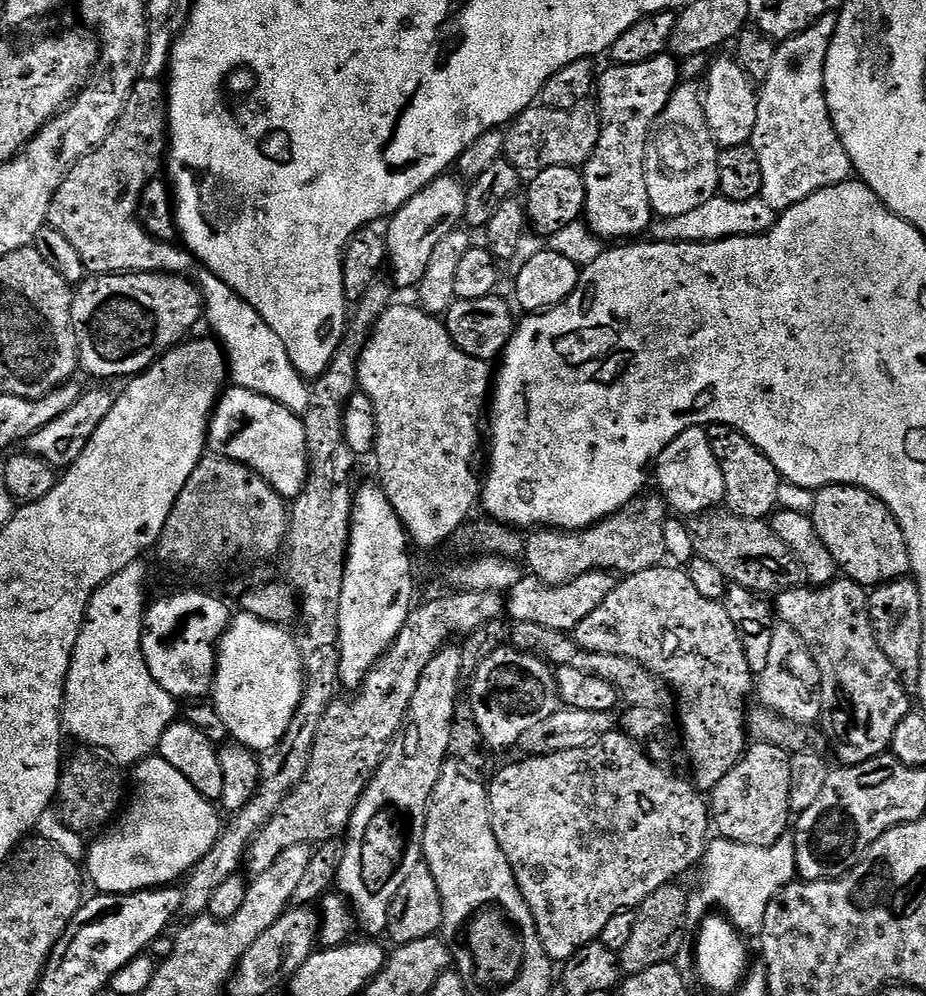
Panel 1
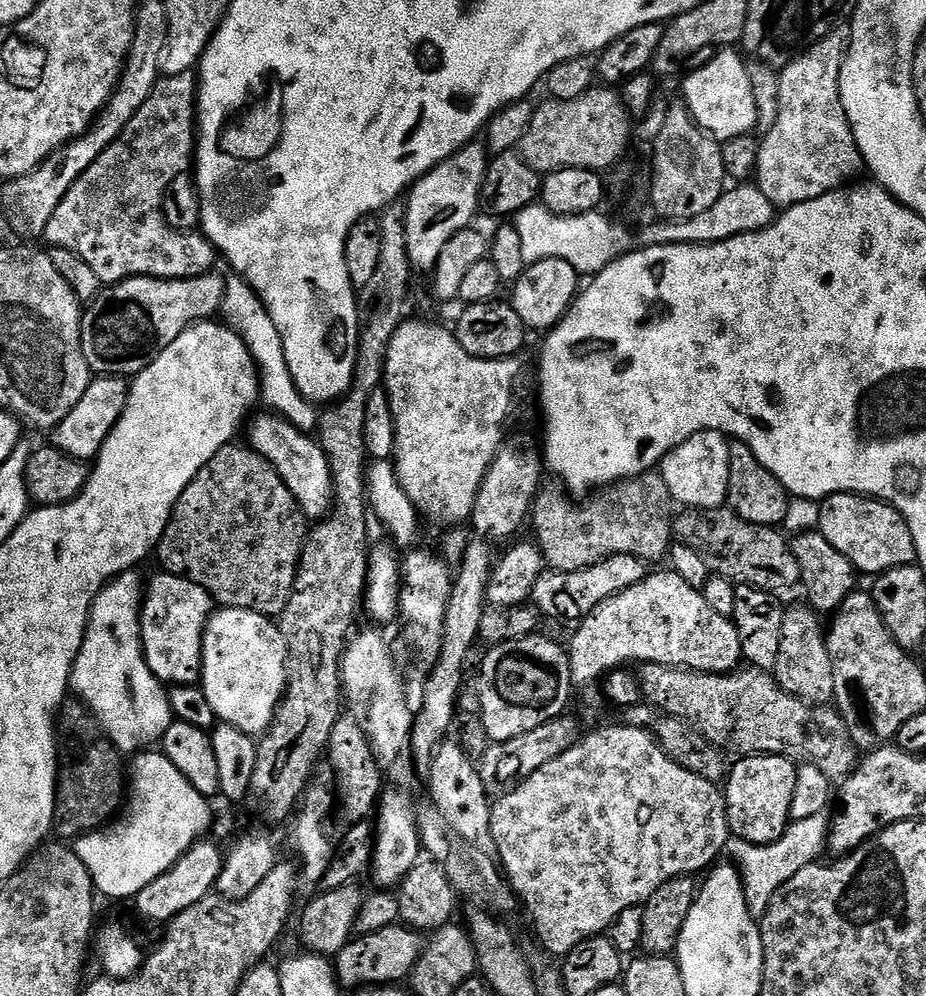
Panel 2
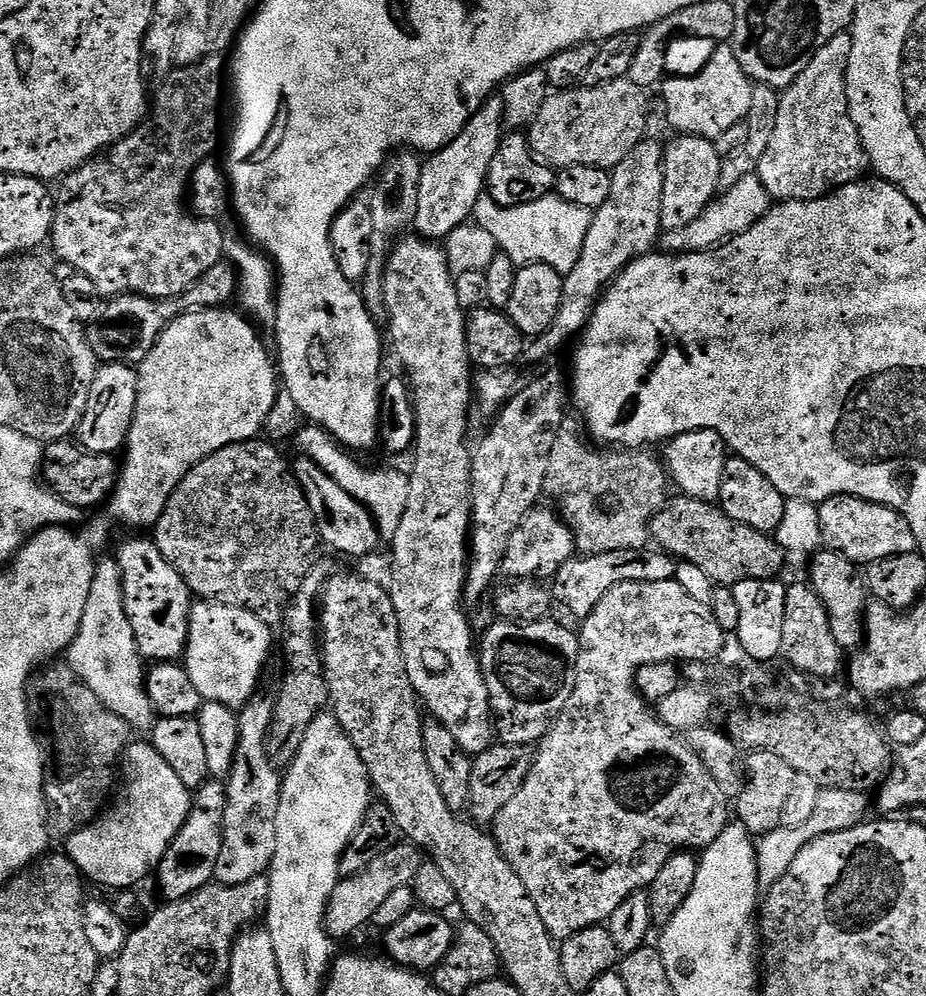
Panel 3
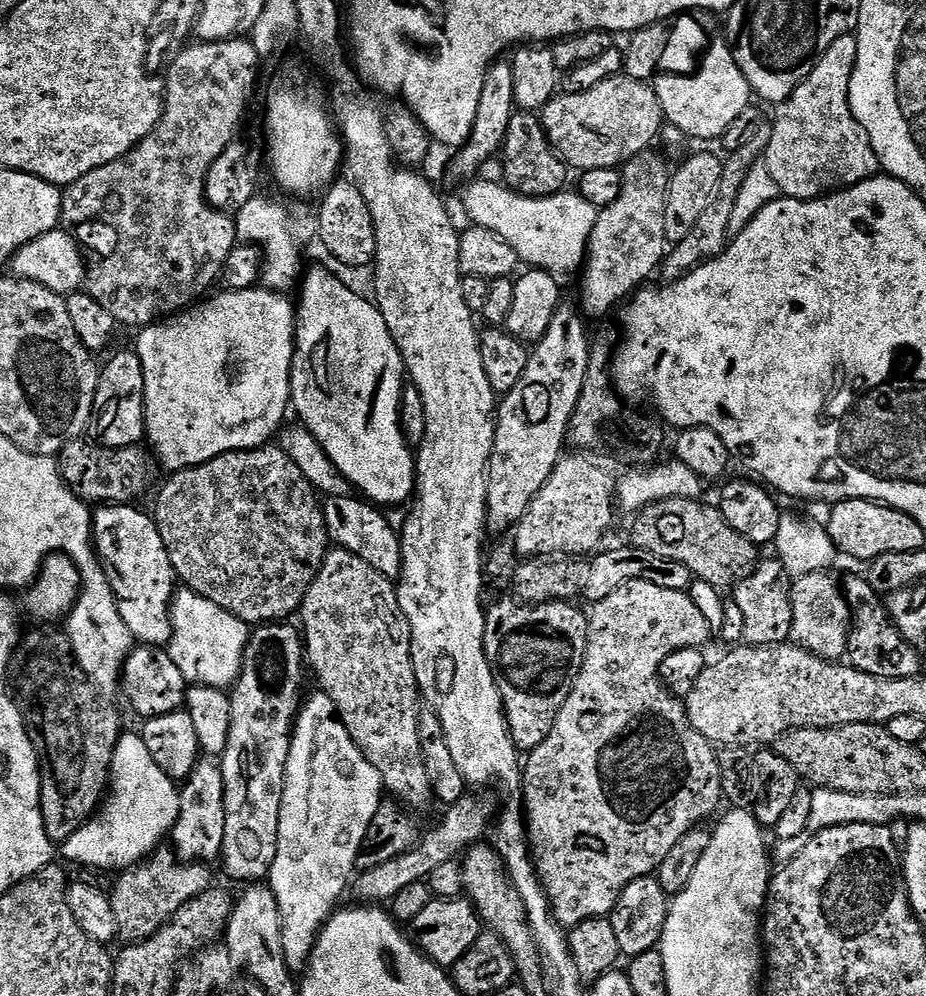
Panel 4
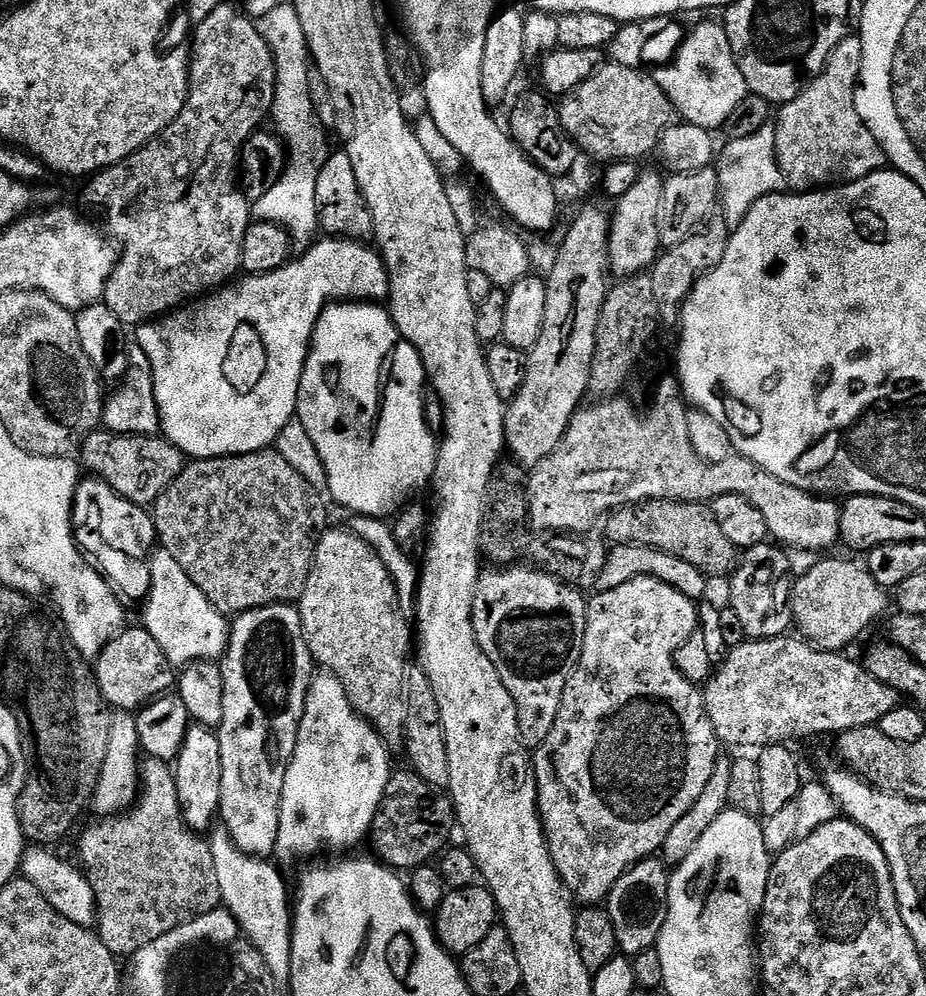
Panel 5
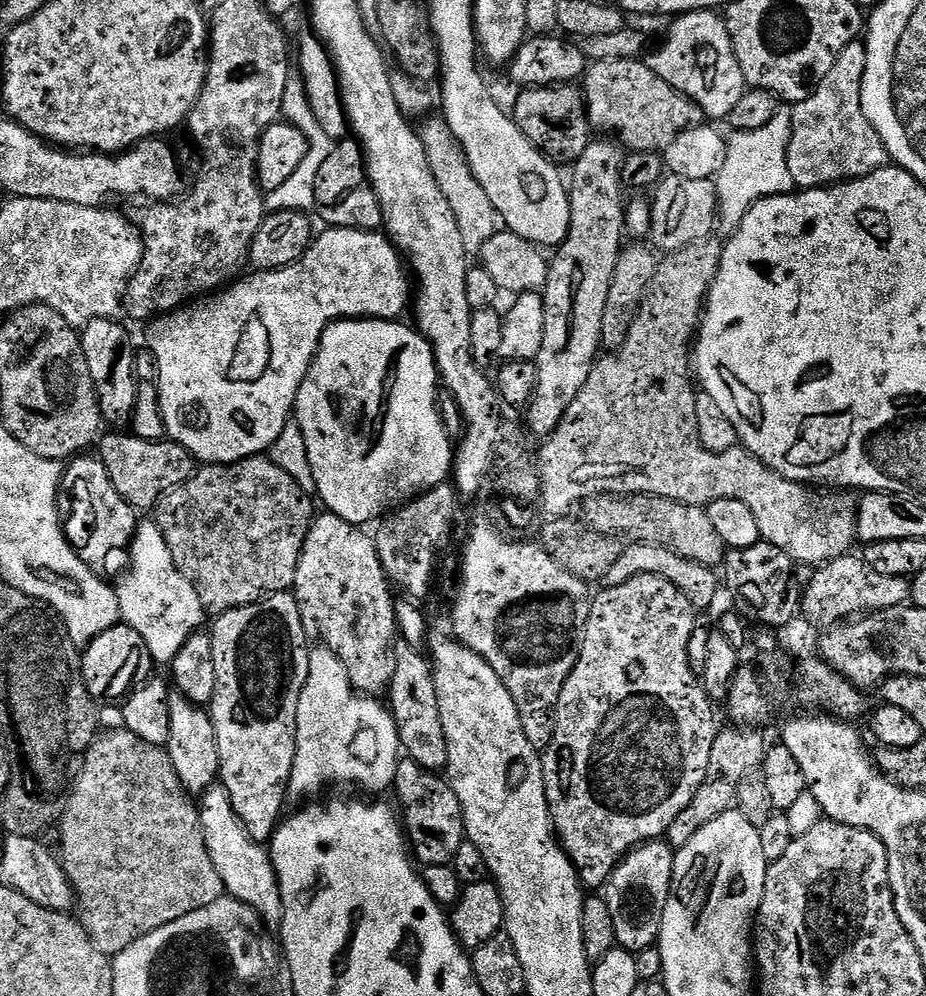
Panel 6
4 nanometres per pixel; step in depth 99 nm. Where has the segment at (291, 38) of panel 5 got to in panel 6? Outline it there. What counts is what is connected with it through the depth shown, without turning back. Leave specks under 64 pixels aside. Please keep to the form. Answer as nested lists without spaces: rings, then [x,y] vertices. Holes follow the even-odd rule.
[[[292,72],[288,75],[286,90],[283,91],[281,117],[302,132],[303,137],[306,138],[307,152],[306,156],[302,158],[302,162],[298,164],[298,168],[294,170],[294,173],[282,185],[265,195],[265,209],[269,213],[310,210],[316,205],[314,186],[317,184],[318,171],[320,171],[329,154],[332,153],[334,140],[326,134],[317,116],[315,116],[308,99],[306,81],[299,73]]]

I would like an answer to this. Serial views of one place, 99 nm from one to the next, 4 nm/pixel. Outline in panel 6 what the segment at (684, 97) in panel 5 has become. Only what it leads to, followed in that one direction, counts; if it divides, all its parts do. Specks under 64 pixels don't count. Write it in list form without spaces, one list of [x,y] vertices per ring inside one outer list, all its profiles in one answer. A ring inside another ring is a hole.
[[[701,10],[677,15],[672,22],[664,45],[652,57],[647,57],[648,68],[662,82],[697,104],[705,117],[723,121],[746,90],[744,75],[732,49],[727,19],[715,11]]]

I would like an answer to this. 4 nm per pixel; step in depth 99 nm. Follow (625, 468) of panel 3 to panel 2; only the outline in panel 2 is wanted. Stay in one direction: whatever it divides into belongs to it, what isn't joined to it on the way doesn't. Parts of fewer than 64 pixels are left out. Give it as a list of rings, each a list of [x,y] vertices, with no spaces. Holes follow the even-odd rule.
[[[659,471],[619,480],[591,493],[583,502],[560,492],[541,491],[530,513],[530,524],[536,527],[535,543],[544,549],[549,569],[573,572],[618,554],[634,554],[649,562],[669,555],[674,544],[674,501]]]

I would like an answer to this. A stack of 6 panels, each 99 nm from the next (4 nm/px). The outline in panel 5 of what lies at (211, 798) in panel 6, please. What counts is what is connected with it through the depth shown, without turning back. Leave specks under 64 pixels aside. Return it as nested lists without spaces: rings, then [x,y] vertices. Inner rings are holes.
[[[216,831],[211,833],[210,843],[214,854],[214,870],[218,870],[223,907],[240,925],[240,931],[246,937],[247,943],[264,959],[265,966],[270,971],[287,977],[292,970],[293,913],[290,911],[289,889],[288,892],[284,889],[284,880],[276,870],[275,863],[264,858],[247,856],[242,850],[238,850],[228,832]]]

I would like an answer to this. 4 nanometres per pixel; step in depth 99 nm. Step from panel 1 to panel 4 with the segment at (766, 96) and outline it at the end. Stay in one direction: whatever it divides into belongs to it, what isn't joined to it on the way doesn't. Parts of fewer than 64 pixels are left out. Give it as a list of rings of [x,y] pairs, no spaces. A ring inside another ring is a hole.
[[[848,33],[838,38],[817,57],[808,77],[792,91],[790,98],[775,109],[776,121],[770,124],[771,134],[767,149],[762,155],[762,162],[770,170],[770,178],[778,190],[790,200],[816,200],[842,188],[852,188],[864,180],[871,180],[881,171],[880,160],[874,154],[860,123],[852,116],[848,105],[848,87],[853,66],[857,60],[857,40]]]

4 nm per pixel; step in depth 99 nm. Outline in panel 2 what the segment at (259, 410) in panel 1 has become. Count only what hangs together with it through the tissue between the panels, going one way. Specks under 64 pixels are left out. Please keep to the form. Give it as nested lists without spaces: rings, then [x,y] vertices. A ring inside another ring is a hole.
[[[274,412],[265,413],[260,416],[258,414],[251,421],[253,424],[248,428],[249,445],[275,466],[308,519],[320,520],[327,517],[334,506],[335,484],[325,451],[315,437],[304,433],[283,416]]]

